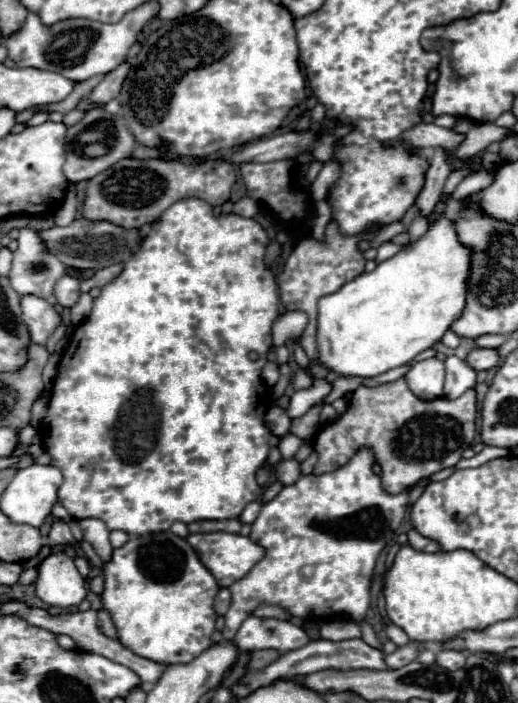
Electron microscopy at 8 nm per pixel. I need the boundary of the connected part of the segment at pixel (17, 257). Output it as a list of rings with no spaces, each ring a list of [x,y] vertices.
[[[20,230],[18,248],[14,250],[12,270],[8,274],[10,286],[14,286],[20,296],[34,294],[48,298],[56,280],[64,274],[66,266],[42,246],[42,238],[32,230]]]

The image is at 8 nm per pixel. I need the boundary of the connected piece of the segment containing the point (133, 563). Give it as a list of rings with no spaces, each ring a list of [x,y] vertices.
[[[158,532],[158,534],[132,534],[128,542],[120,548],[114,548],[110,562],[104,564],[104,592],[102,606],[110,612],[116,628],[118,640],[130,648],[134,654],[148,658],[158,664],[186,664],[192,662],[198,654],[212,646],[214,634],[214,598],[220,586],[202,566],[194,548],[186,538],[176,536],[174,532]]]

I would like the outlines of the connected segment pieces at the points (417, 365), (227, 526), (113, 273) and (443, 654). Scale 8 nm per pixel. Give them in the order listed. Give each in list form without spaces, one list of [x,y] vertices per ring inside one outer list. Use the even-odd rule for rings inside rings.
[[[428,358],[422,362],[414,362],[406,376],[404,376],[408,388],[414,392],[414,396],[422,400],[434,400],[442,396],[442,384],[444,384],[444,362],[438,358]]]
[[[238,518],[232,520],[198,520],[188,524],[188,532],[240,532],[242,522]]]
[[[114,264],[114,266],[108,266],[108,268],[102,268],[102,270],[94,272],[94,276],[92,276],[92,278],[88,278],[88,280],[82,280],[82,282],[80,282],[80,292],[88,292],[88,290],[90,290],[90,288],[94,288],[94,286],[102,288],[104,284],[112,282],[112,280],[120,274],[120,270],[122,270],[122,264]]]
[[[440,650],[436,656],[436,664],[446,670],[458,670],[466,662],[466,654],[458,650]]]

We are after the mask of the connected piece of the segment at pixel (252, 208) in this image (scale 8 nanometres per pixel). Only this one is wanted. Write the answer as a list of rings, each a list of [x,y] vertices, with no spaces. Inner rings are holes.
[[[244,196],[242,200],[238,200],[238,202],[234,204],[234,212],[236,212],[238,216],[244,216],[244,218],[252,218],[258,210],[260,210],[258,202],[252,200],[252,198],[248,198],[248,196]]]

